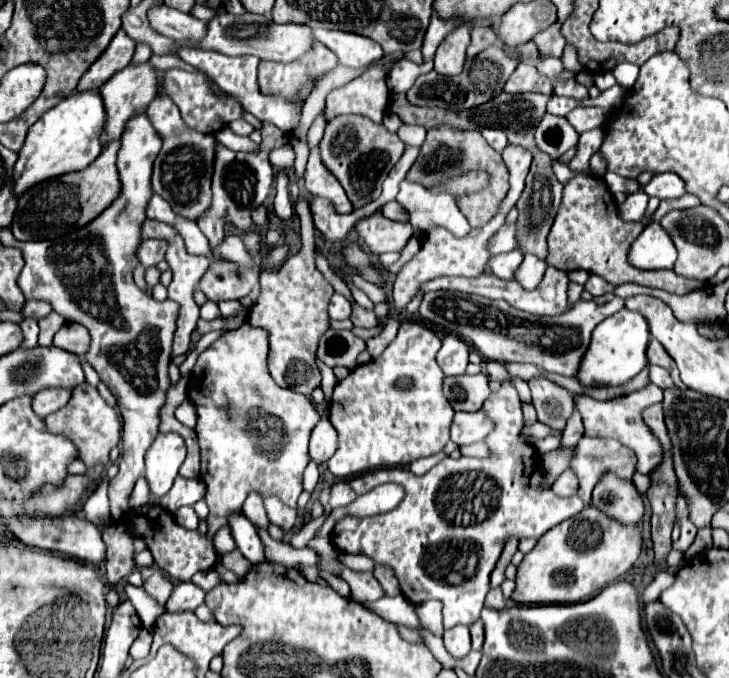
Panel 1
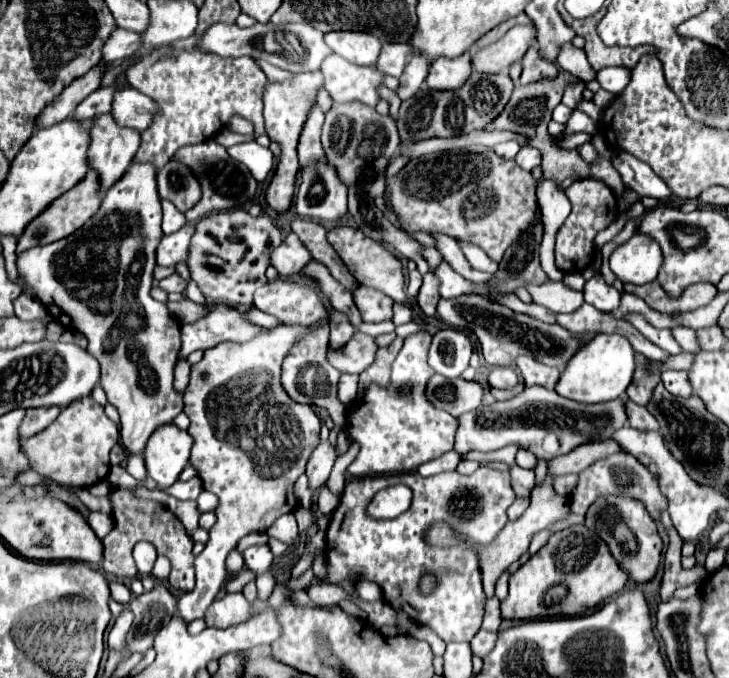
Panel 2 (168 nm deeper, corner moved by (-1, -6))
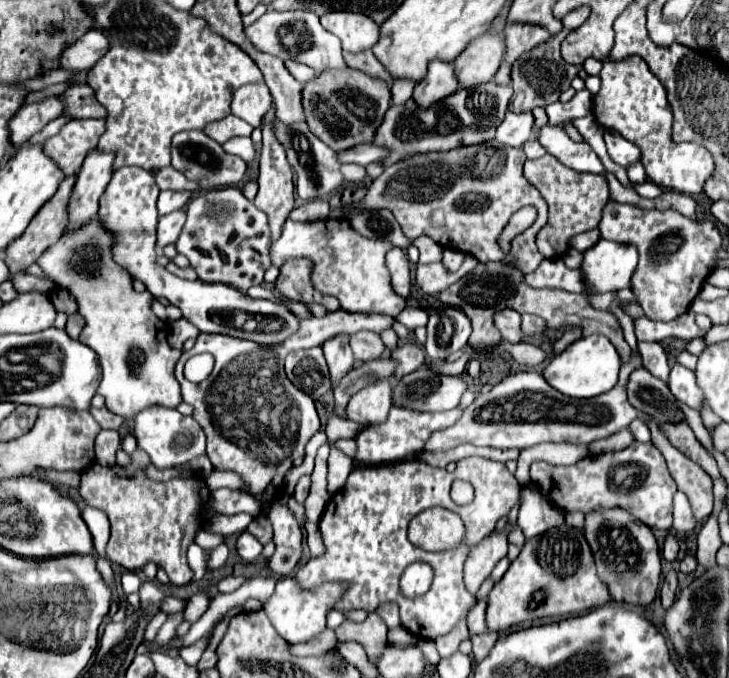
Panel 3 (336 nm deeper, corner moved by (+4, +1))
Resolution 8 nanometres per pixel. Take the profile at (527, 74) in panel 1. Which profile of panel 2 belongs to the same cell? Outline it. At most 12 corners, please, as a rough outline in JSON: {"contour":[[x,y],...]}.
{"contour":[[532,44],[522,58],[520,84],[558,74],[558,66],[546,60]]}

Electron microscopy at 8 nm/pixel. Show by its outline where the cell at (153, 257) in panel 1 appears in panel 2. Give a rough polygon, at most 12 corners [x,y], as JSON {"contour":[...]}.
{"contour":[[194,226],[162,236],[156,262],[184,262]]}

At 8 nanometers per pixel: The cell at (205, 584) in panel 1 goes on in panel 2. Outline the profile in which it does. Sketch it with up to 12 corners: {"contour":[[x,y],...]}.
{"contour":[[244,568],[226,588],[228,592],[242,592],[256,574]]}

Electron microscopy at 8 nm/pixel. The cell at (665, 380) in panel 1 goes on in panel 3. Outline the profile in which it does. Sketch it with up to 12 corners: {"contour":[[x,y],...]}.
{"contour":[[673,365],[669,389],[677,401],[701,411],[703,393],[695,373]]}

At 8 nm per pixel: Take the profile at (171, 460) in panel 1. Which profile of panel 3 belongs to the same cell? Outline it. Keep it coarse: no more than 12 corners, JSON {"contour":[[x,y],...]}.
{"contour":[[177,409],[135,417],[135,439],[157,469],[205,453],[205,433]]}

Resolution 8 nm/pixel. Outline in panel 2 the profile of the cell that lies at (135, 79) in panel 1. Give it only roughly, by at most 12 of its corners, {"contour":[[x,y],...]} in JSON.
{"contour":[[92,122],[88,166],[106,194],[132,164],[140,132]]}

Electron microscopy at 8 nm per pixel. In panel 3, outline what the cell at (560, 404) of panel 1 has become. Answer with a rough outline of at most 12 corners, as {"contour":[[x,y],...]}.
{"contour":[[499,311],[495,325],[503,339],[521,343],[521,315],[517,311]]}

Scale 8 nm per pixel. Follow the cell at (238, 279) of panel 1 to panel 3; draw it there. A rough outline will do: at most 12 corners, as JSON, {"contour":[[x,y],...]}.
{"contour":[[237,187],[187,205],[175,243],[243,293],[271,265],[267,215]]}

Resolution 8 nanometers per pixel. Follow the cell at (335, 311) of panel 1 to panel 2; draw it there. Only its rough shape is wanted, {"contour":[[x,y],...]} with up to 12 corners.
{"contour":[[332,312],[330,348],[340,350],[352,338],[354,326]]}

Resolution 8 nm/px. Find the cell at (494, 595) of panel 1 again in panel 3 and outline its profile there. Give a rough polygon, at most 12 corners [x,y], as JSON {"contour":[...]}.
{"contour":[[487,599],[477,601],[467,625],[469,633],[485,633]]}

